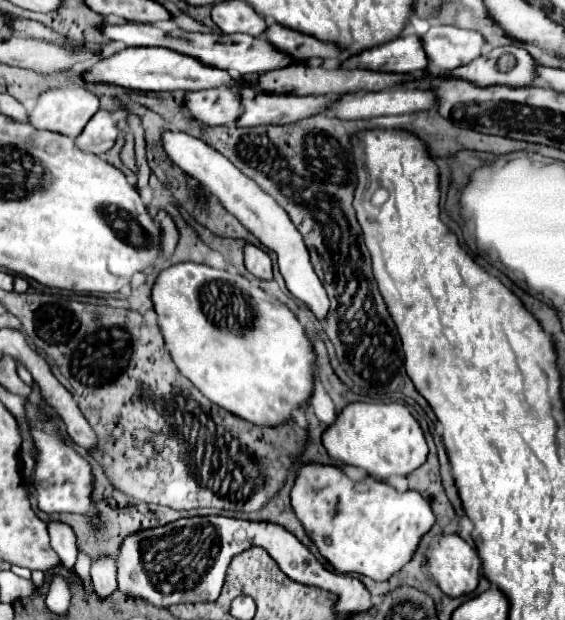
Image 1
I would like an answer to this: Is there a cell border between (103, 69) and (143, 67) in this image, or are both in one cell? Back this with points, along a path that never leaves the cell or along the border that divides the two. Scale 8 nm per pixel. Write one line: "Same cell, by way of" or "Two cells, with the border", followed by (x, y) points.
Same cell, by way of (123, 66)

